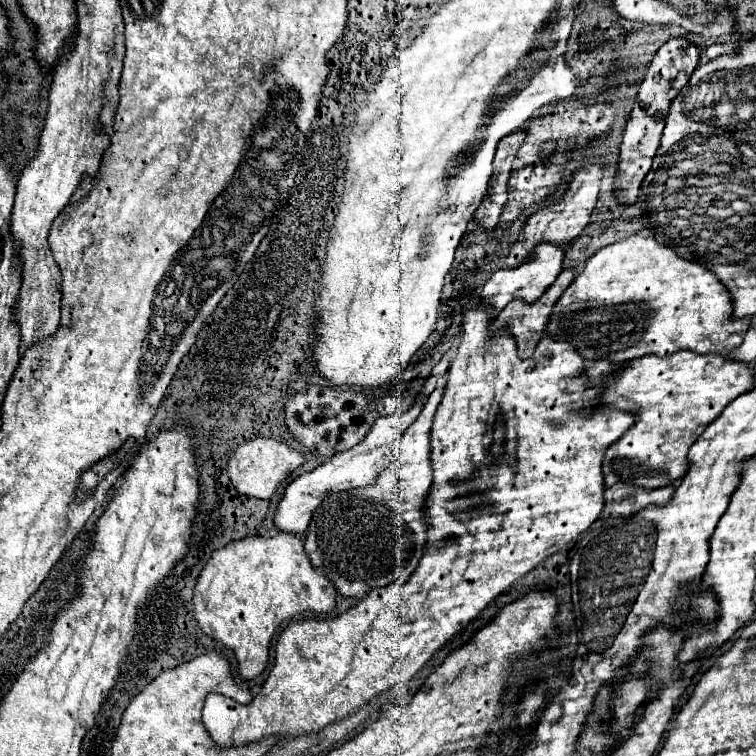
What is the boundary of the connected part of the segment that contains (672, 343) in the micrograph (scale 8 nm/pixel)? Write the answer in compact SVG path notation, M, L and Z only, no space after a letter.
M631 235L613 245L601 247L585 263L583 273L565 289L553 305L545 333L557 341L575 345L583 359L605 359L623 363L643 355L673 355L679 349L693 353L719 353L739 347L749 319L731 319L731 297L721 281L703 265L677 257L669 247L659 245L653 235Z

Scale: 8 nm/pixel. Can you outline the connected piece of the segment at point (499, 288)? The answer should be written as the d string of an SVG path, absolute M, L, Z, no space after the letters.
M543 241L539 245L535 245L535 249L531 251L529 259L525 259L521 265L511 267L511 269L499 269L491 275L491 279L483 285L481 289L481 297L483 301L491 307L491 315L497 317L499 311L513 299L513 297L521 297L525 301L537 301L541 297L541 293L557 279L565 253L567 253L569 245L555 245L549 241Z

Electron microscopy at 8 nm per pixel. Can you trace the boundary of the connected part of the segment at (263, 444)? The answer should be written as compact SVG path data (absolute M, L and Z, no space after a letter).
M255 437L251 441L243 441L233 453L233 457L227 463L227 473L231 479L231 485L247 497L257 499L271 499L283 479L287 479L299 465L303 463L303 455L295 449L291 449L285 443L271 443L269 437Z

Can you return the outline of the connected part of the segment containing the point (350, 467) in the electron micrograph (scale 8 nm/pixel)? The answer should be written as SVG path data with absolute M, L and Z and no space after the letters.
M443 357L431 371L431 377L429 381L425 383L423 391L419 393L419 401L405 413L399 413L399 415L387 415L387 417L379 417L375 421L375 425L369 429L369 433L365 435L365 439L347 449L347 451L341 451L337 453L335 457L327 459L325 463L321 463L319 467L315 467L313 471L309 473L303 473L299 475L297 479L293 479L285 491L283 491L283 497L277 505L277 511L275 511L275 519L273 519L273 525L279 529L279 531L285 531L285 533L293 533L293 535L303 535L307 531L307 525L311 521L311 513L319 507L319 503L333 491L347 491L347 489L353 489L353 487L365 487L365 485L371 485L377 475L389 465L391 461L391 445L395 441L399 441L399 437L403 435L403 431L409 429L409 425L417 419L427 395L435 389L435 375L441 375L449 369L449 359Z

